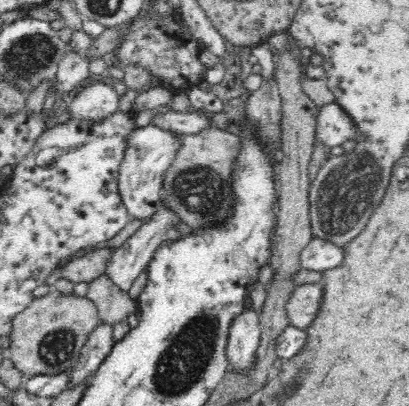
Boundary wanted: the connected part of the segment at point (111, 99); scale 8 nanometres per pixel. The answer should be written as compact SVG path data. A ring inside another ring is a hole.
M94 82L86 86L82 92L78 92L74 102L70 104L70 114L72 118L100 122L116 114L118 108L120 108L120 98L116 90L110 84Z

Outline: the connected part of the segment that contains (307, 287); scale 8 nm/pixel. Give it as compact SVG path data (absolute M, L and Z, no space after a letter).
M302 284L298 290L294 290L290 302L286 304L286 312L290 316L290 326L304 328L314 324L314 320L322 312L322 304L326 298L324 284Z

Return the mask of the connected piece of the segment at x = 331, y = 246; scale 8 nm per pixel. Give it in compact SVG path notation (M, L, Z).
M312 238L302 250L302 266L310 272L326 272L334 270L344 262L344 246L328 242L324 238Z

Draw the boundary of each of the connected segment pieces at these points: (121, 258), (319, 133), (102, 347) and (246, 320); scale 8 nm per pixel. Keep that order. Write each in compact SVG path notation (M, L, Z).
M162 200L160 208L156 212L152 212L152 218L144 220L144 224L138 228L138 232L134 232L120 248L114 250L114 256L108 264L106 276L110 276L122 290L130 290L132 280L138 276L138 272L142 272L146 266L150 266L150 262L154 260L156 250L160 248L162 242L166 242L166 232L174 230L176 224L184 224L184 222L178 218L178 212L172 210L170 206L166 206L164 200Z
M332 102L322 106L318 112L316 138L320 144L328 148L338 148L348 140L356 140L358 144L362 144L366 136L362 134L360 128L362 126L358 126L358 122L354 122L354 118L350 118L350 114L342 110L342 106Z
M98 326L92 334L88 344L82 348L82 356L78 360L78 364L72 368L70 372L70 388L76 386L76 382L82 382L84 378L92 378L100 364L104 364L104 358L112 352L112 326Z
M248 300L236 318L232 318L228 326L228 350L226 356L230 360L230 370L244 372L250 370L254 354L260 342L260 318Z

